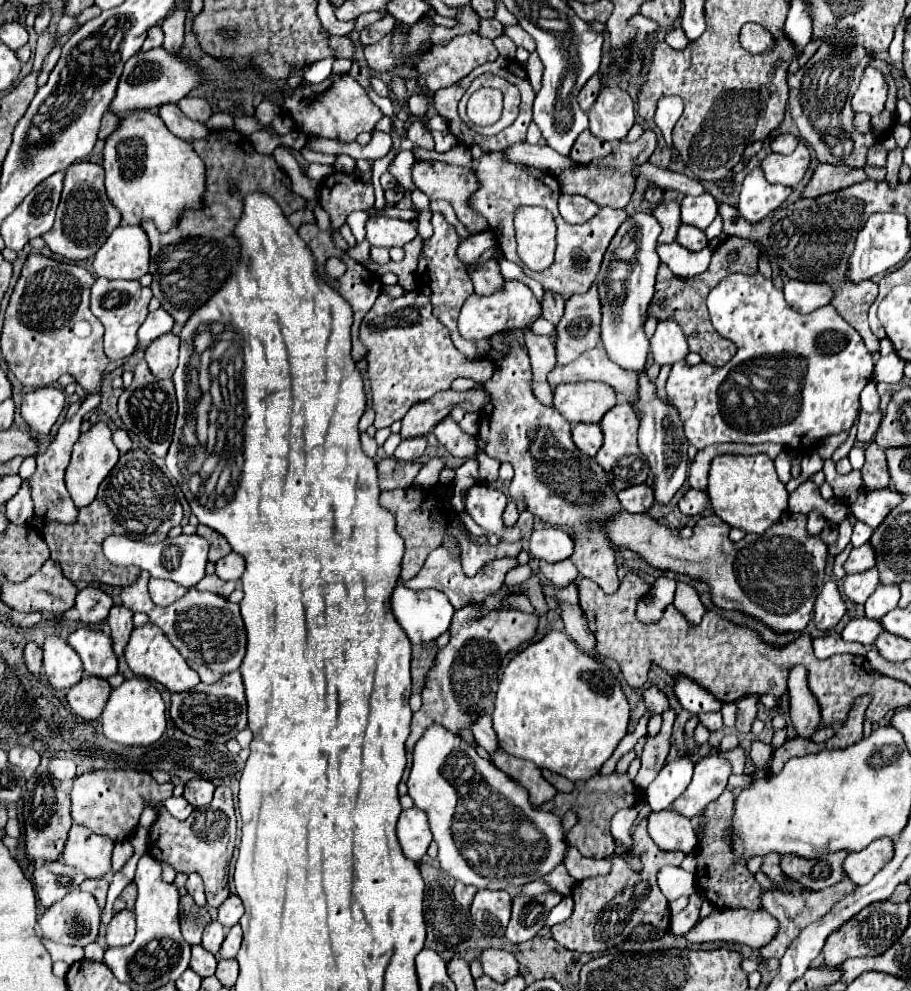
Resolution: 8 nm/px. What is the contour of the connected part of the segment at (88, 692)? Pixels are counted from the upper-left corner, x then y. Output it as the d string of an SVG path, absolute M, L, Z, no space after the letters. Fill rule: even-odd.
M84 677L80 683L76 683L66 693L66 699L76 715L80 715L82 719L94 721L102 715L102 709L108 701L110 691L112 691L112 687L106 679Z

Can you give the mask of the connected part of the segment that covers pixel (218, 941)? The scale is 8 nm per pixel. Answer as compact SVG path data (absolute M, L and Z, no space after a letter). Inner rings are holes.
M212 921L212 923L204 929L204 935L202 935L202 947L216 955L216 953L220 951L220 947L222 947L224 937L226 937L226 929L222 927L222 923L220 923L220 921Z

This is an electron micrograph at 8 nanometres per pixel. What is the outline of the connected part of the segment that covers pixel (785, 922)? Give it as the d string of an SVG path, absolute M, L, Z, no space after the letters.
M768 853L764 859L762 859L762 873L766 873L766 877L776 885L776 889L768 889L768 891L762 891L760 895L760 903L762 903L762 909L766 909L776 921L778 921L778 933L774 935L774 939L770 941L770 945L764 945L758 949L760 957L762 959L768 959L768 957L774 957L774 959L782 959L782 955L786 953L788 945L792 943L792 939L802 931L802 927L822 919L826 913L830 913L830 909L840 901L844 899L846 895L852 895L858 885L854 885L848 877L842 879L840 883L828 887L828 889L820 889L820 891L814 891L814 889L808 889L804 885L800 885L796 879L792 877L786 877L780 869L780 855L778 853Z

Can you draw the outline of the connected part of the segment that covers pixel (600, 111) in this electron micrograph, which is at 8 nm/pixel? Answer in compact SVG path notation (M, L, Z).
M602 87L598 99L588 111L590 131L602 141L616 143L634 125L636 111L628 91L620 87Z

